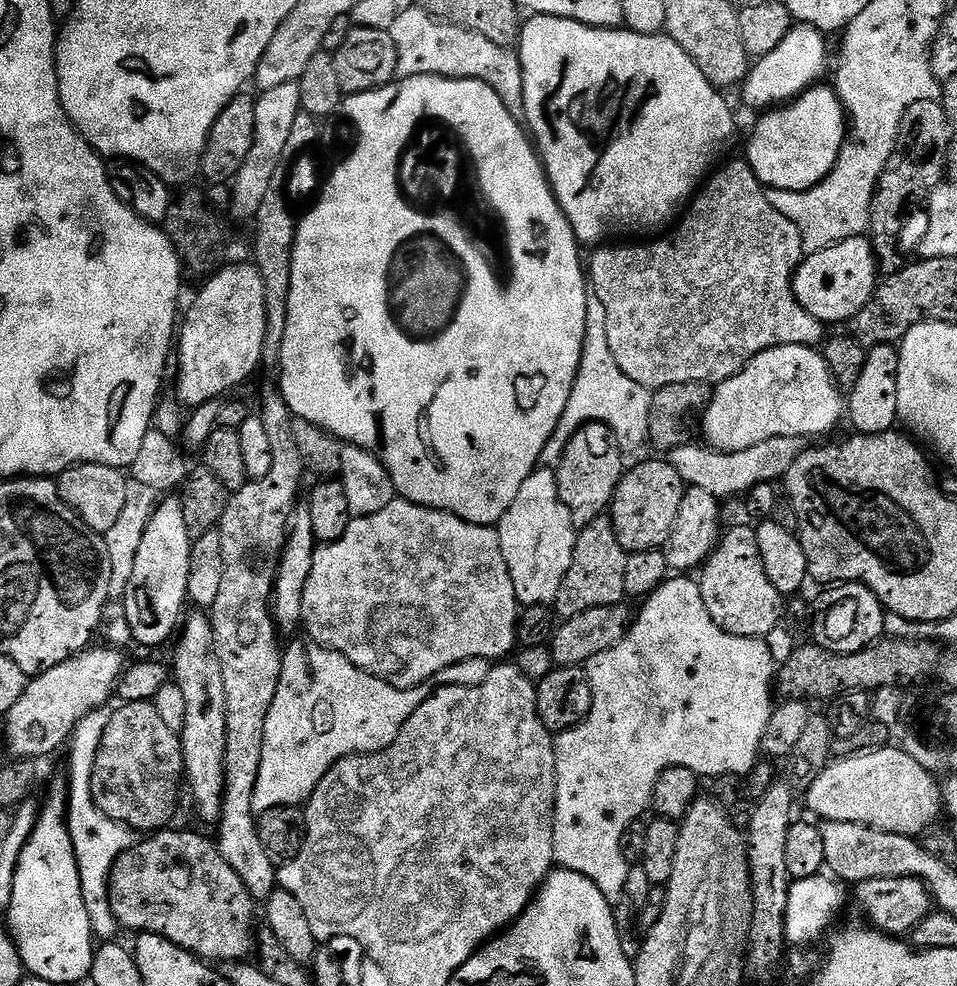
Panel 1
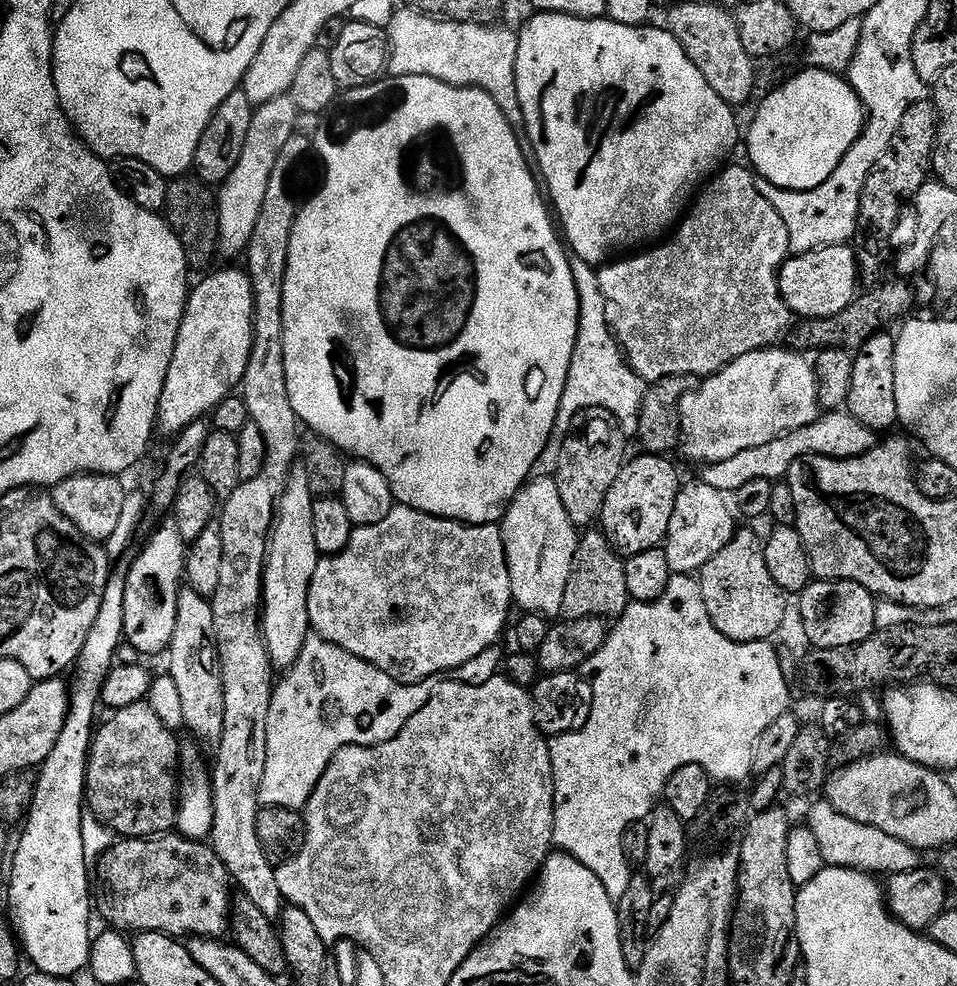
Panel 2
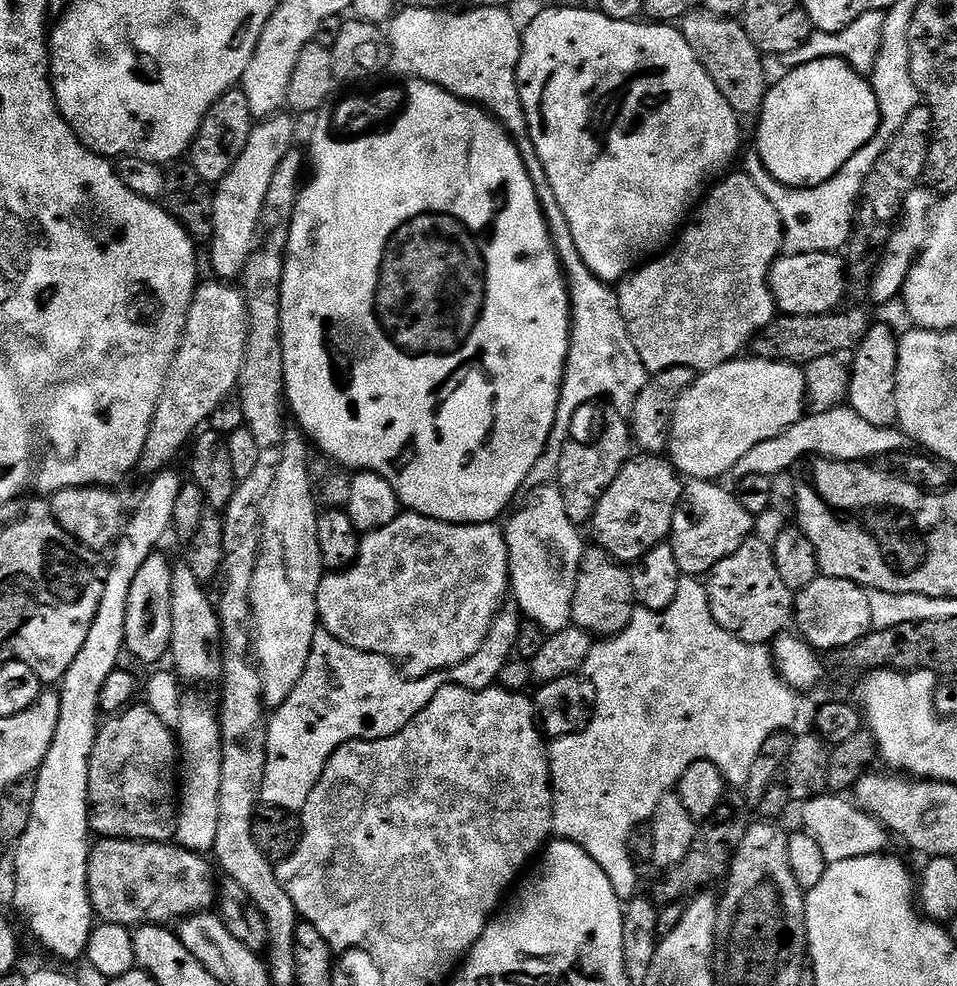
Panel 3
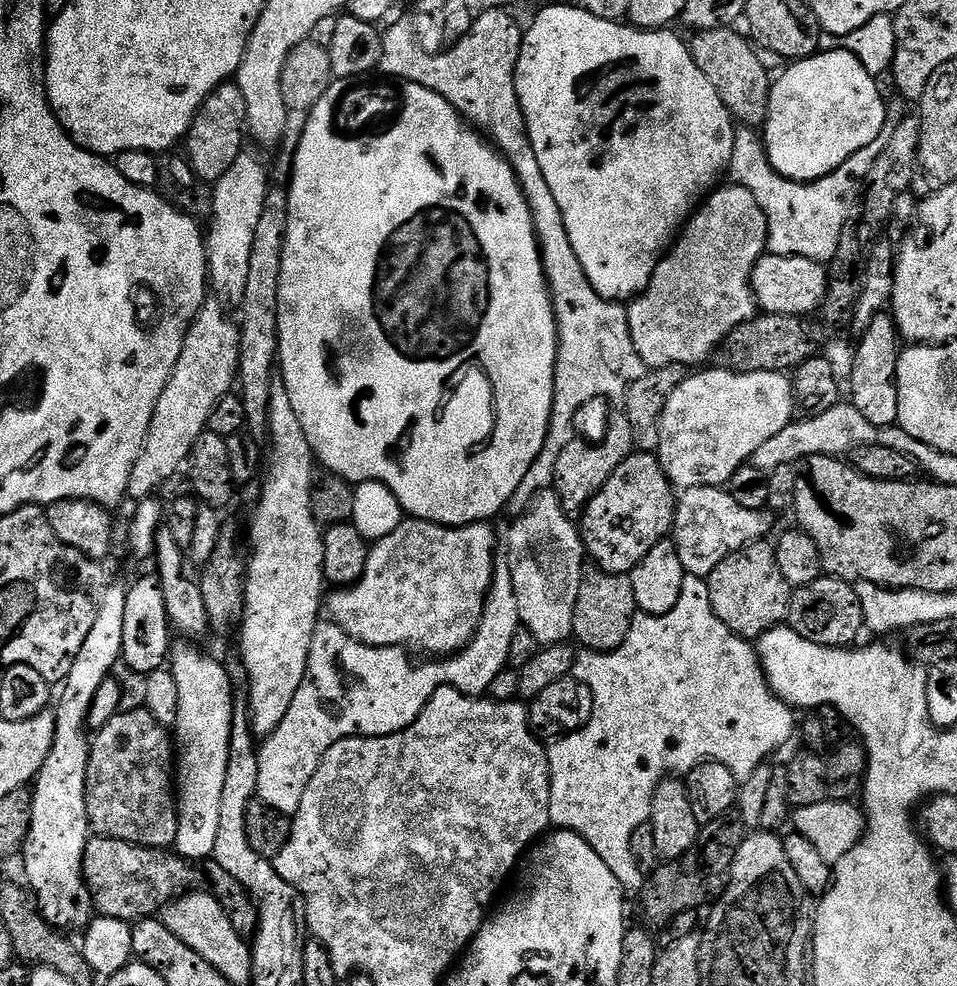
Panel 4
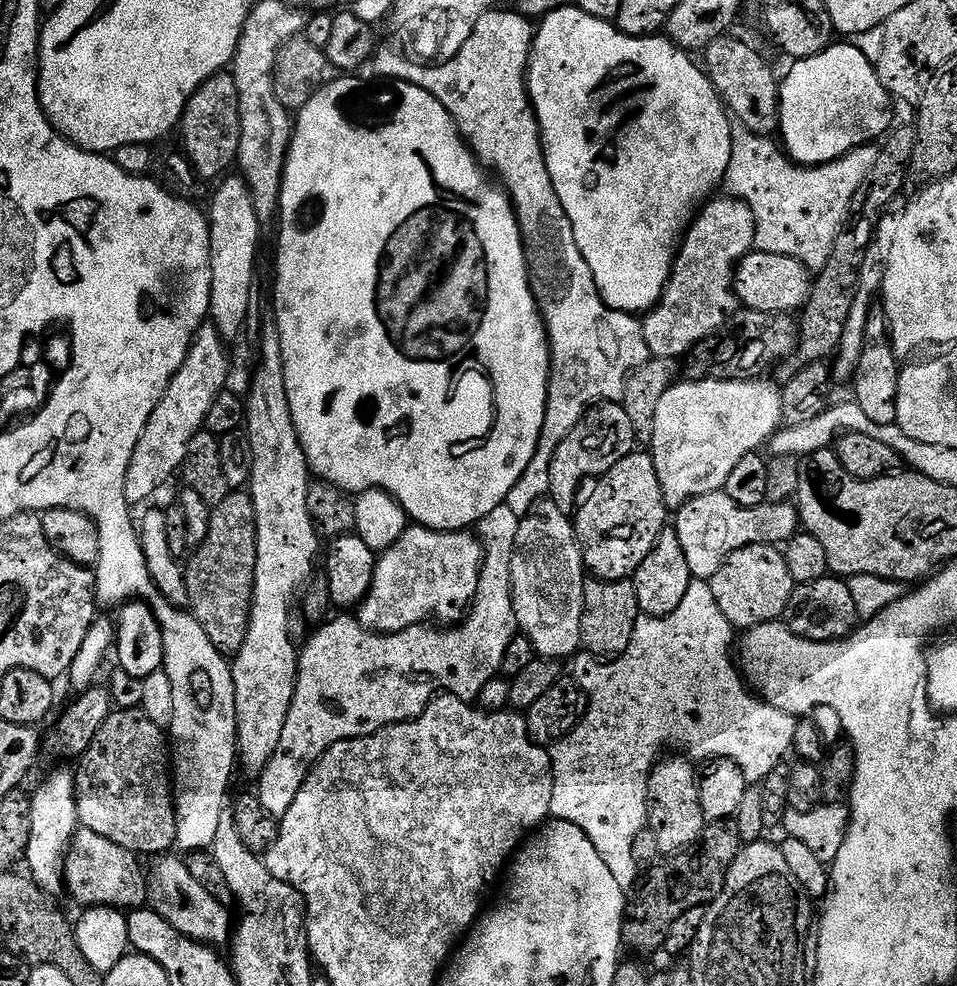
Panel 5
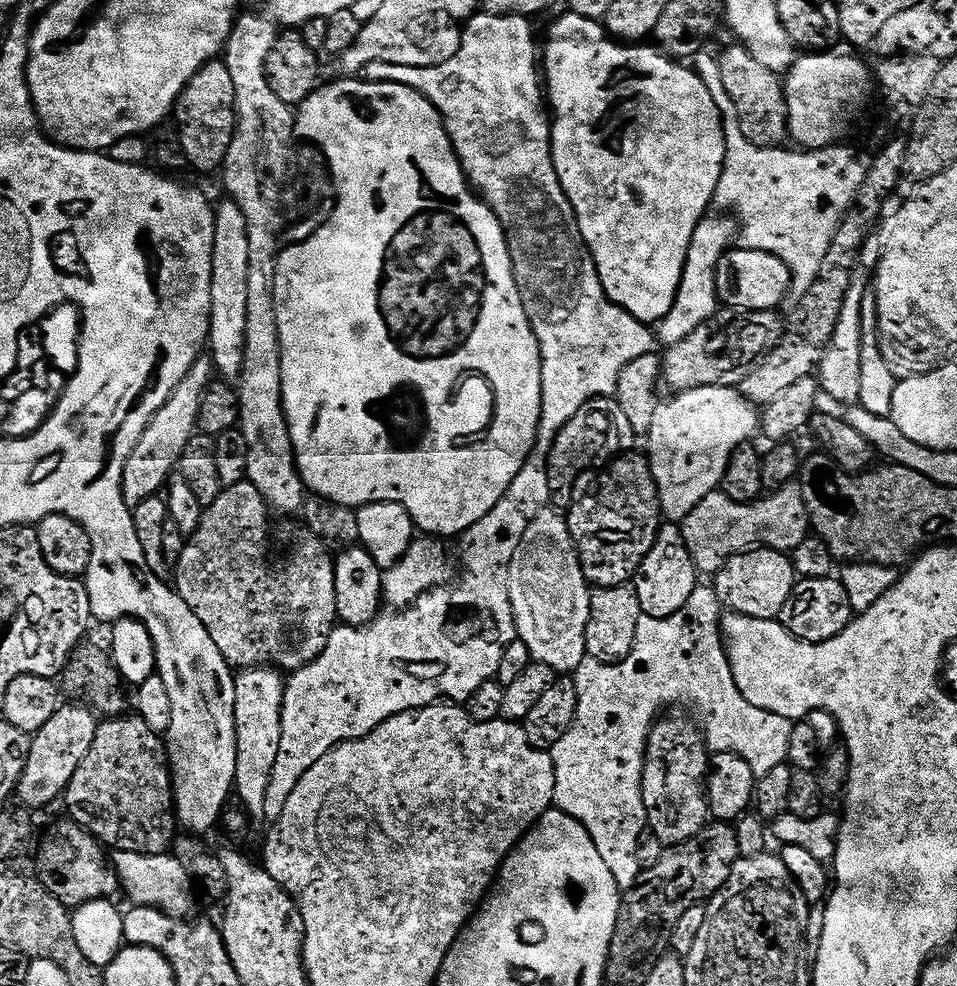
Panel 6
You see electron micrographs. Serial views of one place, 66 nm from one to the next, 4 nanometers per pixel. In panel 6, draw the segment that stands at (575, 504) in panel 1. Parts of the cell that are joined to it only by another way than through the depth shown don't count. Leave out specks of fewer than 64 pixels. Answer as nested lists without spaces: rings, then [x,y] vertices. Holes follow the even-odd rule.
[[[601,398],[592,400],[566,426],[556,435],[554,446],[548,455],[548,473],[550,474],[550,494],[552,495],[551,507],[556,510],[571,509],[574,503],[572,487],[576,479],[587,468],[595,464],[607,465],[617,459],[621,454],[627,453],[632,440],[637,439],[636,431],[630,426],[622,406],[615,398]]]

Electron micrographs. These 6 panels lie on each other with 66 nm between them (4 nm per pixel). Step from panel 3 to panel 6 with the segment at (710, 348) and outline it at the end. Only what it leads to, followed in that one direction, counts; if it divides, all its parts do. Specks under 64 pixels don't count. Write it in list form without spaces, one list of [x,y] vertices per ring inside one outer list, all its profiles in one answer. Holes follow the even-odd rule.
[[[705,215],[704,219],[700,221],[700,225],[694,230],[694,238],[690,242],[690,250],[676,301],[670,314],[666,314],[666,318],[659,321],[658,340],[659,343],[661,340],[664,346],[671,346],[682,342],[684,338],[690,338],[690,334],[694,334],[694,330],[698,330],[698,326],[707,324],[713,316],[717,315],[718,309],[721,307],[722,301],[719,293],[716,292],[716,271],[720,259],[733,247],[734,241],[737,239],[738,225],[731,215],[712,215]]]

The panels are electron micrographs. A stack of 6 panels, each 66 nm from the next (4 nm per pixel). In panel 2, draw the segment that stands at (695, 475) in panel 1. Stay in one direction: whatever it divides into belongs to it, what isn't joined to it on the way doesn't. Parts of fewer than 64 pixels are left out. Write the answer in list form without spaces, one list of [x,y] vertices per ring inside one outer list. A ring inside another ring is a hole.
[[[847,410],[824,412],[810,426],[802,430],[787,432],[784,436],[774,438],[762,446],[754,446],[750,450],[742,450],[734,454],[734,458],[726,458],[726,462],[706,464],[702,468],[702,478],[706,486],[714,486],[714,490],[725,494],[734,494],[740,487],[754,479],[766,479],[780,482],[787,477],[790,466],[804,456],[829,456],[839,460],[849,460],[861,456],[876,447],[877,433],[872,432],[858,418],[854,418]]]

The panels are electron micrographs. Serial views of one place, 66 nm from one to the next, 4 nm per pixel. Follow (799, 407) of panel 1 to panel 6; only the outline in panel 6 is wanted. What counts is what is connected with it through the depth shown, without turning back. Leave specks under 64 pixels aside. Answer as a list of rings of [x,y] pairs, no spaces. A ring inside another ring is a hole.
[[[702,386],[698,390],[677,392],[671,398],[673,400],[665,399],[660,403],[654,414],[654,426],[650,426],[646,437],[646,459],[660,495],[663,519],[668,522],[683,522],[690,510],[694,510],[694,506],[702,502],[702,498],[724,484],[732,456],[752,440],[750,438],[755,432],[757,435],[761,431],[762,416],[757,405],[751,404],[743,392],[735,387]]]

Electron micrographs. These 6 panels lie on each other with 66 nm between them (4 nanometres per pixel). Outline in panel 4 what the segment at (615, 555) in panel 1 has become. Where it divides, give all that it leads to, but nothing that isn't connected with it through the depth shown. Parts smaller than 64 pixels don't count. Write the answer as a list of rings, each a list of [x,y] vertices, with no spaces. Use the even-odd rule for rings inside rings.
[[[592,566],[585,571],[578,586],[572,636],[581,649],[590,652],[613,652],[618,646],[622,646],[622,642],[626,642],[626,634],[630,634],[630,626],[637,615],[631,575],[603,572]]]

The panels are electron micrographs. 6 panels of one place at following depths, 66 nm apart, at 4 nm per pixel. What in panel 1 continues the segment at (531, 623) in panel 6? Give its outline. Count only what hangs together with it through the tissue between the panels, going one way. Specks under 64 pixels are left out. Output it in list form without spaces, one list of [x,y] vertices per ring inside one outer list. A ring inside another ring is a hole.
[[[537,467],[522,482],[518,498],[510,502],[510,510],[498,525],[502,558],[510,570],[510,582],[514,582],[514,594],[521,605],[555,605],[558,590],[562,590],[562,578],[570,570],[574,558],[577,528],[570,518],[570,510],[558,494],[556,473],[551,468]]]

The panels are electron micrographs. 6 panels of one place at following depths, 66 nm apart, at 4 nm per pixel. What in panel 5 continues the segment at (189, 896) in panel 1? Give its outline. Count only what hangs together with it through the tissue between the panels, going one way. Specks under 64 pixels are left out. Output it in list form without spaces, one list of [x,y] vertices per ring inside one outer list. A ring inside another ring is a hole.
[[[77,827],[76,837],[68,847],[64,858],[64,887],[78,903],[89,908],[115,908],[135,910],[149,903],[146,868],[140,864],[135,852],[128,852],[122,846],[94,834],[94,830]]]

